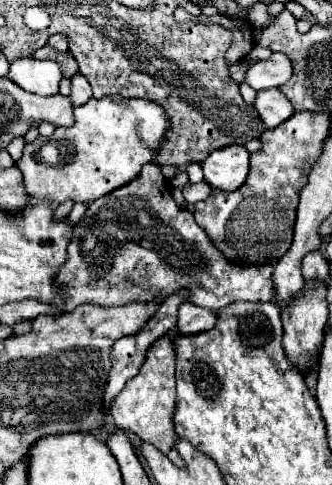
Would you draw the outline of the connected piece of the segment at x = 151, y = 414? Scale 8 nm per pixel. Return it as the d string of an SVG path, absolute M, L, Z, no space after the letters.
M165 335L161 337L149 351L145 365L139 369L139 373L129 379L123 387L123 393L119 393L111 407L109 413L113 415L113 421L117 427L135 433L141 441L155 445L159 451L163 451L177 467L183 467L185 461L179 457L179 451L175 449L175 401L177 401L177 391L175 391L175 349L171 343L171 337Z

